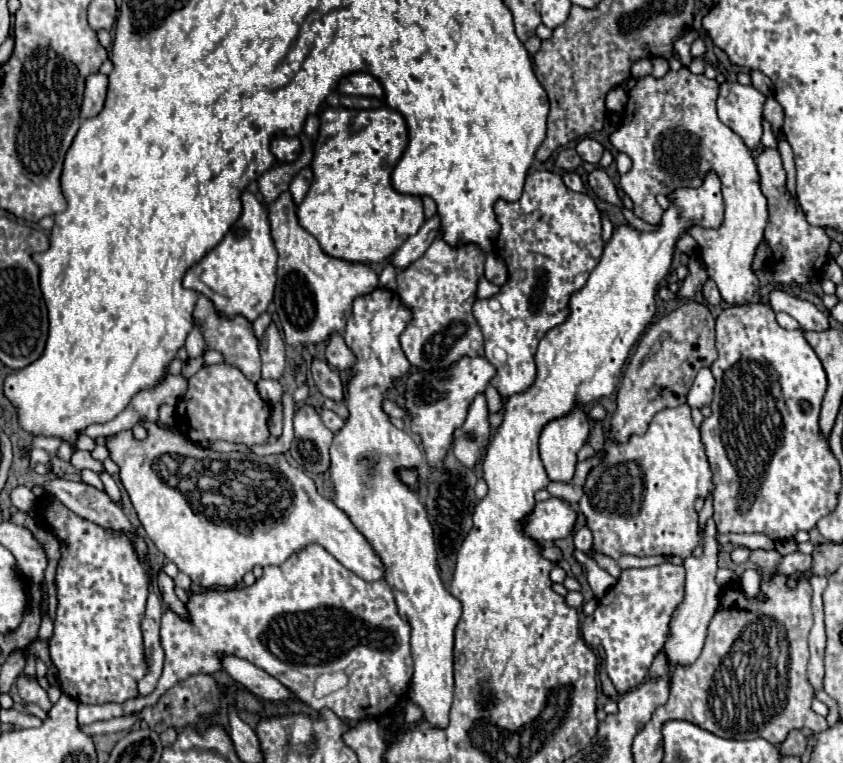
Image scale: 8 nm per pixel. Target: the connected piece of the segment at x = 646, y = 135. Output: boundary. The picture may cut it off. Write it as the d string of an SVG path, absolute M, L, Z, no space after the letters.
M680 68L678 72L668 70L668 74L660 80L652 76L644 76L628 92L628 104L622 114L622 124L610 136L610 142L618 152L624 152L632 158L632 170L620 176L620 186L632 198L634 214L646 220L648 224L654 224L658 220L658 204L656 204L658 194L668 194L668 190L678 186L696 186L700 184L704 172L708 170L714 170L720 176L722 196L726 206L724 224L716 230L690 228L688 234L700 244L700 258L706 264L708 276L716 282L722 300L730 306L740 306L750 302L758 288L758 278L752 270L752 260L758 244L764 238L768 210L766 210L766 196L760 192L760 176L752 152L748 152L746 144L728 126L724 126L718 120L716 98L718 98L718 82L708 80L704 74L696 76L688 68Z

